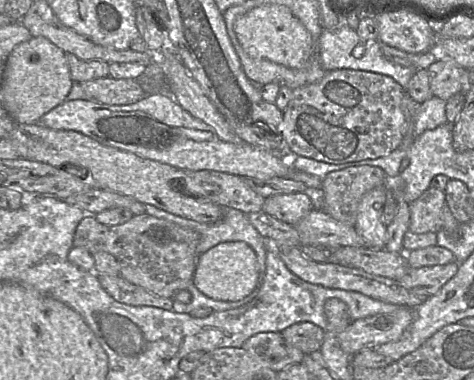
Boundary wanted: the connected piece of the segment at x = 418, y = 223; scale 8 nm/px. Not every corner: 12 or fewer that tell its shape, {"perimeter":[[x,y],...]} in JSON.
{"perimeter":[[430,186],[409,203],[409,230],[442,228],[445,193]]}

